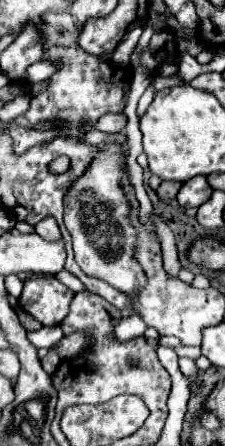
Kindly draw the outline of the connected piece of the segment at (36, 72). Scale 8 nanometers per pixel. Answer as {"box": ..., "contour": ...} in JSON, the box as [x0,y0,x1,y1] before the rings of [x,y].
{"box":[27,62,58,83],"contour":[[[48,62],[34,63],[27,68],[28,80],[31,83],[37,83],[50,78],[58,72],[58,66],[54,66]]]}

